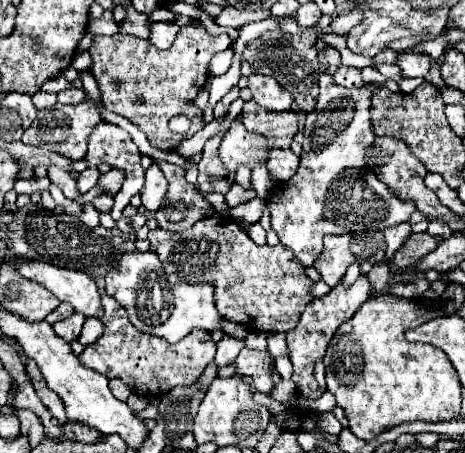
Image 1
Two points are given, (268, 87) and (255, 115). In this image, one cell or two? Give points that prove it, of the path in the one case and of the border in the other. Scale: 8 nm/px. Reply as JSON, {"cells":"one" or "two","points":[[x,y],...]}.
{"cells":"two","points":[[253,99],[255,103],[269,111],[281,112],[293,107]]}

